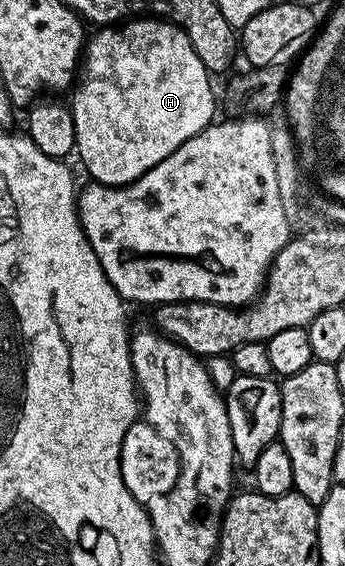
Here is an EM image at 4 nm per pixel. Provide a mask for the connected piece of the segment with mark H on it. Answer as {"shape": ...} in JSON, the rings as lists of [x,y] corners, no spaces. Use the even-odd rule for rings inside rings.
{"shape":[[[131,17],[117,25],[106,25],[95,31],[98,32],[91,39],[89,36],[85,40],[84,58],[80,63],[80,78],[73,88],[73,91],[75,91],[72,110],[74,113],[74,128],[76,129],[74,145],[77,158],[82,158],[82,163],[86,166],[86,171],[90,174],[89,178],[93,182],[103,183],[109,187],[125,187],[126,184],[139,179],[144,173],[148,173],[148,169],[160,165],[160,161],[164,161],[164,157],[176,153],[176,149],[180,149],[180,145],[184,145],[184,141],[196,137],[205,127],[209,127],[211,123],[215,122],[214,91],[210,88],[212,76],[207,71],[204,61],[200,61],[200,57],[196,53],[194,46],[190,44],[190,39],[186,36],[186,32],[177,23],[169,22],[165,18]]]}

